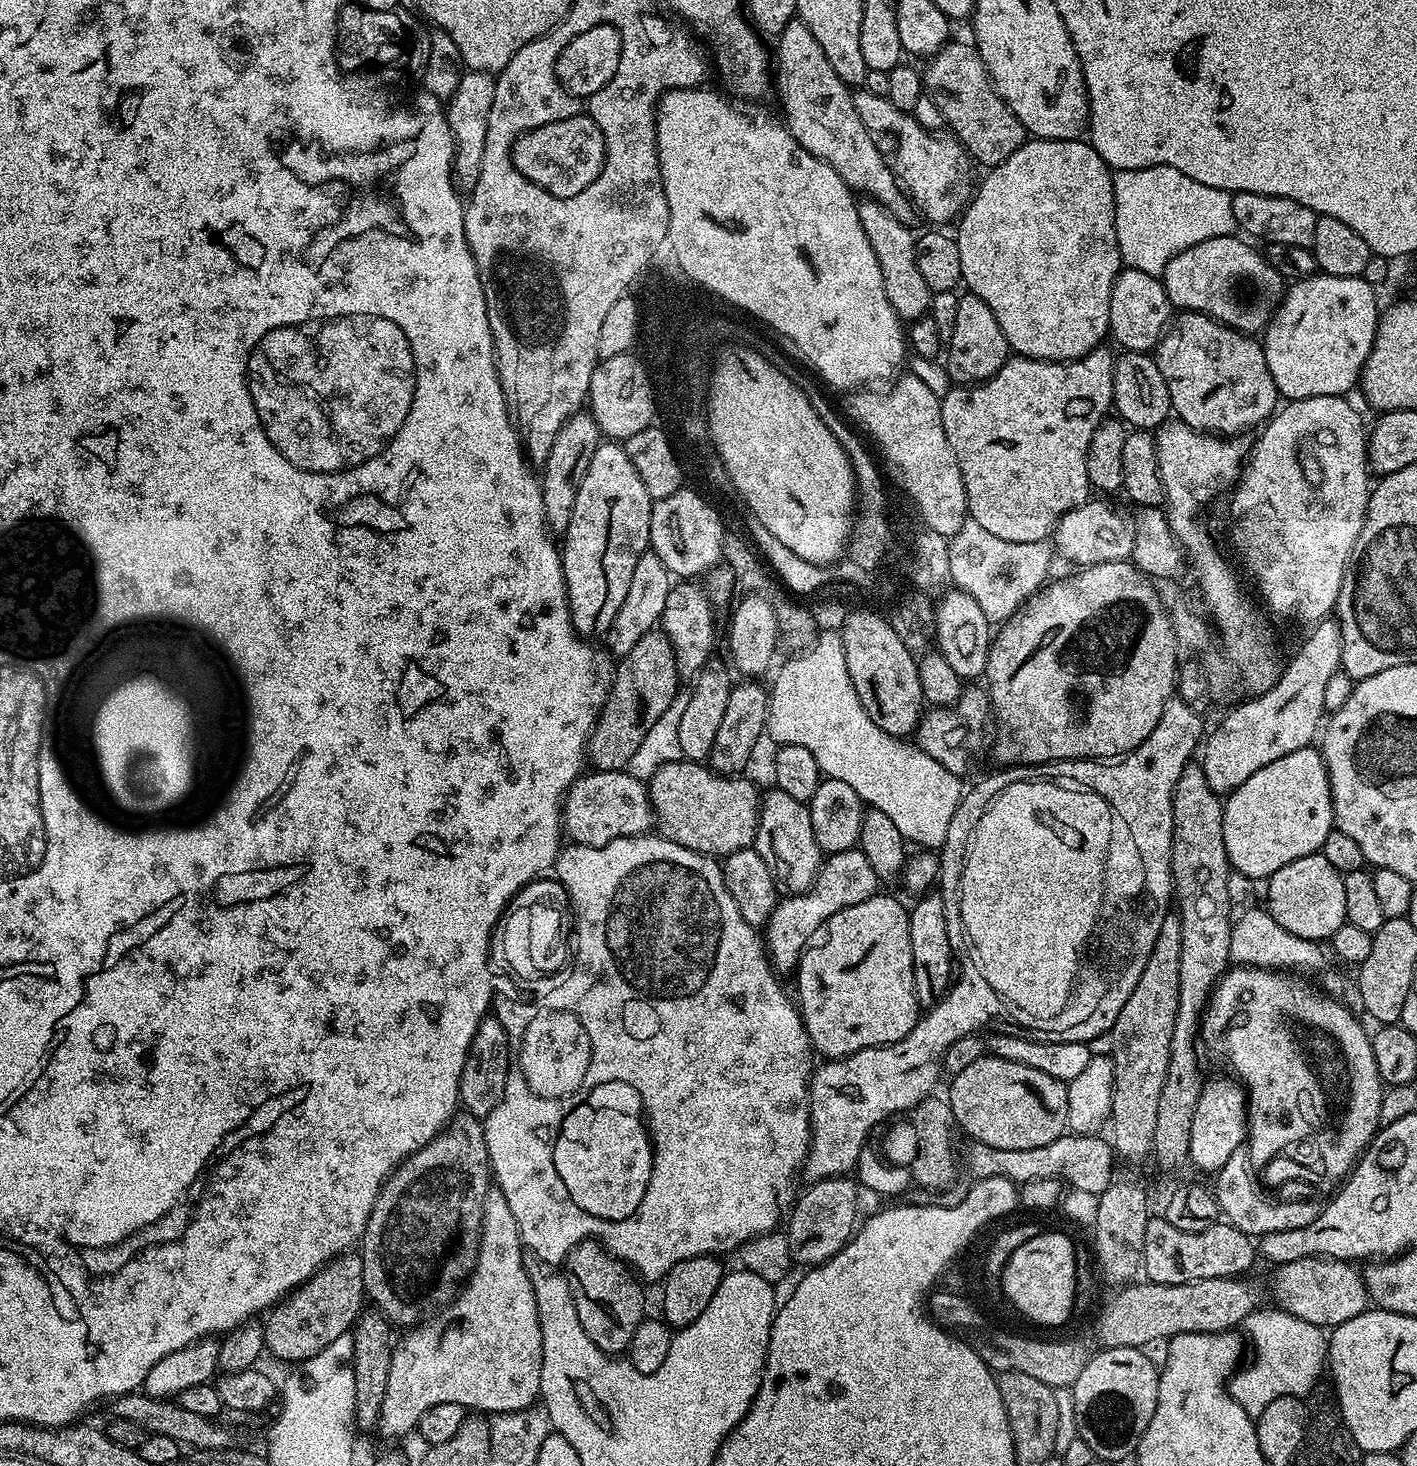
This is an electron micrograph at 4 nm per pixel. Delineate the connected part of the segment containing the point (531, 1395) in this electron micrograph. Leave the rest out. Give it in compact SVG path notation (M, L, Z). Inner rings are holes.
M488 1210L485 1211L484 1221L480 1223L478 1235L480 1251L476 1253L476 1264L443 1315L407 1329L401 1335L404 1337L401 1340L399 1337L392 1349L389 1384L382 1401L379 1434L406 1435L411 1428L413 1431L419 1425L422 1414L426 1414L430 1406L438 1406L442 1402L458 1402L465 1410L475 1410L480 1414L499 1414L531 1408L541 1395L540 1369L544 1355L542 1330L538 1322L534 1286L526 1267L526 1249L520 1243L518 1222L514 1222L514 1214L507 1210Z

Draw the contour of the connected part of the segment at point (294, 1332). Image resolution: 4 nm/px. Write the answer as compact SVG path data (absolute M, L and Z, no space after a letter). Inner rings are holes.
M349 1250L341 1255L333 1256L305 1284L293 1288L281 1303L275 1305L267 1313L263 1321L264 1347L267 1355L277 1356L280 1360L292 1360L291 1362L314 1358L314 1354L318 1354L318 1350L326 1350L326 1346L330 1346L334 1338L342 1338L353 1331L353 1325L360 1319L362 1309L365 1307L363 1304L366 1304L366 1293L359 1251Z

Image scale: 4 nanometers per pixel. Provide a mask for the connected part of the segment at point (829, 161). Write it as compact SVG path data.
M793 18L777 37L776 43L778 46L776 52L774 48L774 92L780 95L788 133L807 152L814 154L814 158L826 162L826 166L830 166L834 174L838 174L838 178L842 178L842 182L846 182L846 186L851 188L853 193L877 200L886 210L890 210L890 214L894 214L894 218L911 221L911 216L914 216L912 201L900 187L892 173L892 167L888 165L878 146L874 146L874 138L870 138L866 126L862 126L862 118L858 118L858 110L854 110L853 89L844 84L838 74L834 74L834 66L830 66L826 54L822 54L822 46L815 41L814 34L810 33L809 28L799 18Z

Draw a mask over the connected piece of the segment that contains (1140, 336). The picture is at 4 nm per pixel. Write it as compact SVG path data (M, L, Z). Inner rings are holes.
M1125 267L1117 276L1112 293L1110 294L1110 322L1108 331L1111 339L1116 339L1121 344L1121 349L1129 352L1151 353L1160 342L1160 337L1164 335L1170 324L1170 317L1174 309L1172 303L1168 301L1168 295L1164 289L1164 281L1160 276L1151 276L1142 270L1134 270Z

